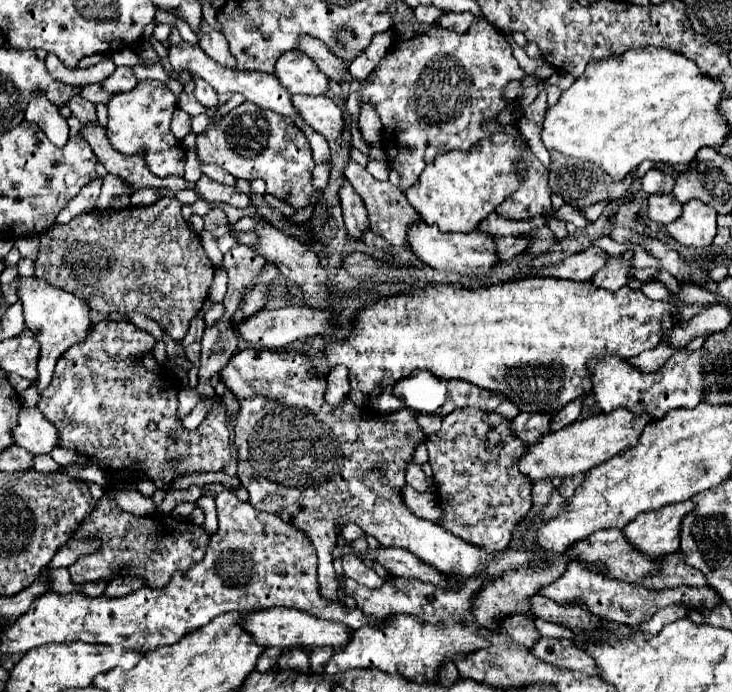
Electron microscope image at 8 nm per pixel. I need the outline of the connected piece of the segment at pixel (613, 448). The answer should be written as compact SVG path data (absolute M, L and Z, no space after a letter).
M616 408L610 414L594 414L584 420L576 420L574 424L570 424L558 432L550 432L538 444L528 446L528 452L518 462L518 468L526 476L530 476L532 482L536 482L540 478L554 478L554 476L566 478L566 476L574 476L578 472L588 472L590 468L604 464L610 458L614 458L616 454L636 446L644 426L652 420L654 418L650 414L636 416L626 408Z

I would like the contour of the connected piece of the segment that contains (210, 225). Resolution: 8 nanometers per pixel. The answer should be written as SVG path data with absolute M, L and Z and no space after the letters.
M212 206L210 212L204 216L204 230L210 232L214 238L220 238L220 236L232 232L232 224L228 222L228 216L224 214L222 208Z

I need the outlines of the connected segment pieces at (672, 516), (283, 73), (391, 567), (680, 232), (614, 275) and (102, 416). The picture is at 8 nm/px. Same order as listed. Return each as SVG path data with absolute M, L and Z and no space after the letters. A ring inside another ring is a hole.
M692 500L682 504L668 504L660 510L638 514L626 528L630 544L648 556L666 556L680 548L680 524L682 518L692 510Z
M290 50L282 54L276 62L274 74L290 94L322 96L330 88L330 78L320 72L314 60L300 50Z
M368 548L366 552L358 554L362 560L372 560L380 564L390 576L416 576L422 582L432 582L438 584L440 588L458 588L458 582L448 582L442 574L436 572L430 564L424 564L414 556L412 552L406 552L402 548Z
M700 200L684 204L682 216L666 226L670 236L682 246L706 248L716 236L716 210Z
M610 256L610 264L608 264L604 270L600 270L600 272L592 278L592 282L594 282L596 286L600 286L600 288L606 288L606 290L618 290L618 288L622 288L624 284L628 284L628 276L630 276L632 272L634 272L634 266L632 266L628 260Z
M104 320L96 324L82 344L76 344L66 356L62 356L62 360L58 360L52 382L42 390L38 408L58 428L60 444L68 450L100 460L108 468L106 472L112 482L138 482L144 478L154 482L156 488L168 490L174 480L184 474L222 470L230 462L230 432L222 400L212 406L212 412L208 412L198 430L188 432L182 428L182 420L178 418L178 392L182 390L182 382L164 366L158 370L146 370L140 362L146 352L154 350L154 346L156 338L136 328L132 322ZM152 420L158 420L158 430L148 430Z

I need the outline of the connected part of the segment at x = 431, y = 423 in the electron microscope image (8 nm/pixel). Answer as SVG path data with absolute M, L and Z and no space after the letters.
M418 414L418 424L422 426L422 430L428 436L434 434L434 432L438 432L440 422L442 422L442 416L438 416L438 414Z

